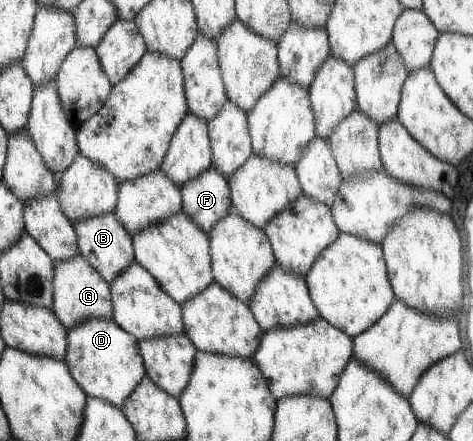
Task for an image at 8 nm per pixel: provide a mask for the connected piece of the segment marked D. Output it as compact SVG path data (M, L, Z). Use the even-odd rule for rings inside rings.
M88 319L67 330L65 362L87 396L120 408L146 374L144 359L138 352L138 339L123 331L115 320Z

